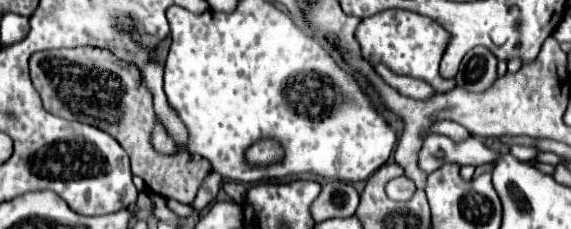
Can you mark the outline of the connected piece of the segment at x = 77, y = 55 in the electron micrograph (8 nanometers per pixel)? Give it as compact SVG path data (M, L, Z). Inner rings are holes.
M90 45L52 49L38 51L30 57L30 77L48 113L106 131L128 153L132 175L142 177L154 193L192 205L202 181L212 173L212 165L200 155L188 153L162 157L148 145L148 131L154 125L154 105L142 71L134 63L118 59L108 49L98 49ZM72 75L74 89L72 85L68 85L68 79L72 81Z

